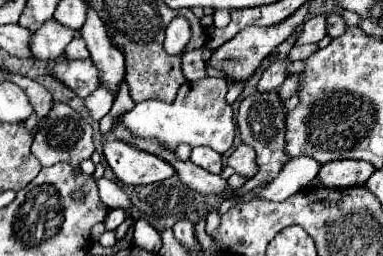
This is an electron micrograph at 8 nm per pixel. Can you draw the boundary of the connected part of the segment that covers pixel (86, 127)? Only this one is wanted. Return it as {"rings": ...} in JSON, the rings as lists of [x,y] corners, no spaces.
{"rings":[[[54,103],[52,111],[48,113],[48,117],[40,123],[38,133],[34,135],[34,143],[32,143],[32,153],[38,157],[38,161],[42,163],[42,167],[52,167],[58,161],[60,163],[70,163],[76,171],[76,175],[82,175],[80,171],[80,163],[84,159],[90,159],[90,155],[94,153],[94,141],[92,141],[92,127],[90,123],[80,117],[72,107],[64,105],[64,103]]]}

